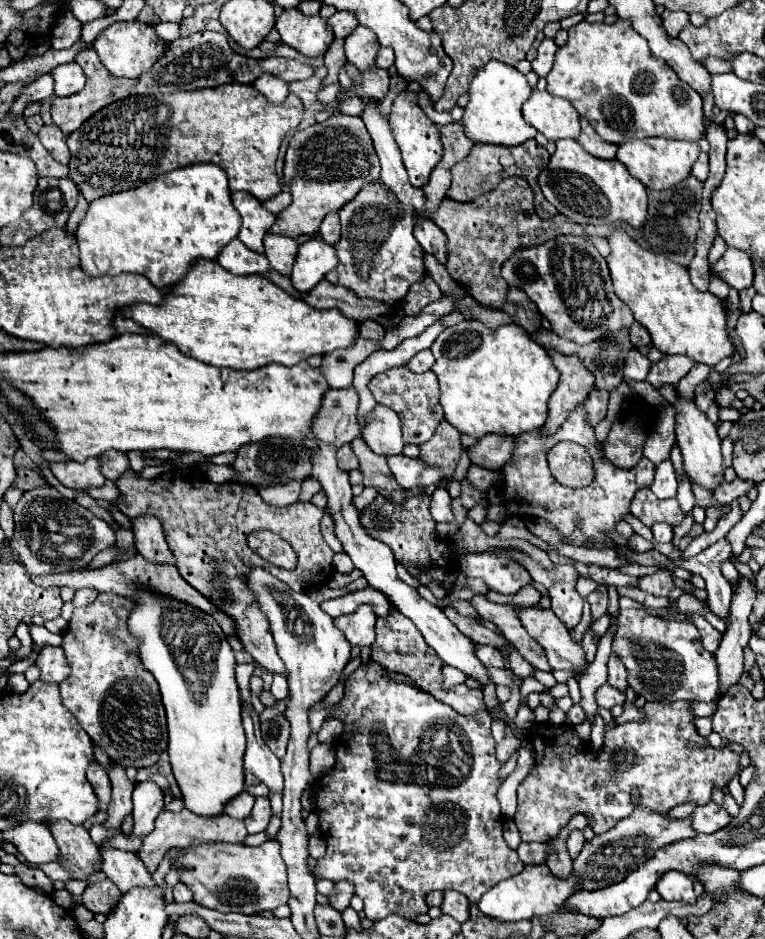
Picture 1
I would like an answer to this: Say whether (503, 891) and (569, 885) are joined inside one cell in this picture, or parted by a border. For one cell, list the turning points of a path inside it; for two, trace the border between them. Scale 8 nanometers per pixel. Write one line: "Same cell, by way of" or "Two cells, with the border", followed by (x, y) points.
Same cell, by way of (548, 900), (565, 889)

